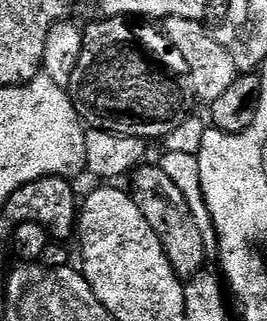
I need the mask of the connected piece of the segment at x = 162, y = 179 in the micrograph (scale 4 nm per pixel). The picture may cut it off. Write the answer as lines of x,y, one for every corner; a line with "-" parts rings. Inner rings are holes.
145,163
137,167
131,173
132,196
134,206
144,216
144,224
152,227
151,235
160,241
162,250
181,281
187,282
192,276
205,271
206,261
209,259
206,254
206,246
202,242
202,230
194,226
194,214
190,214
190,206
186,198
182,198
182,190
170,182
166,170
162,170
155,163

